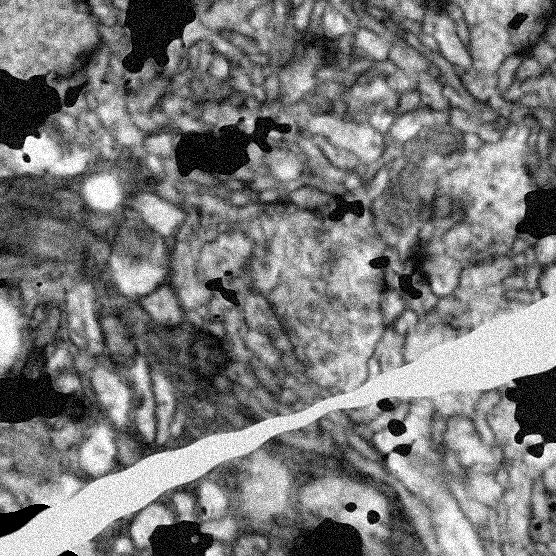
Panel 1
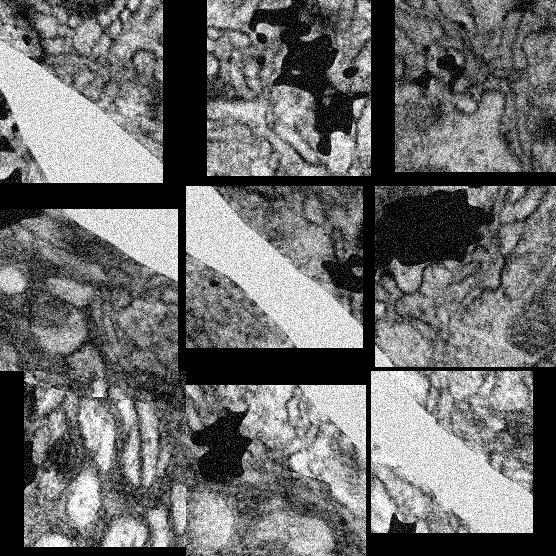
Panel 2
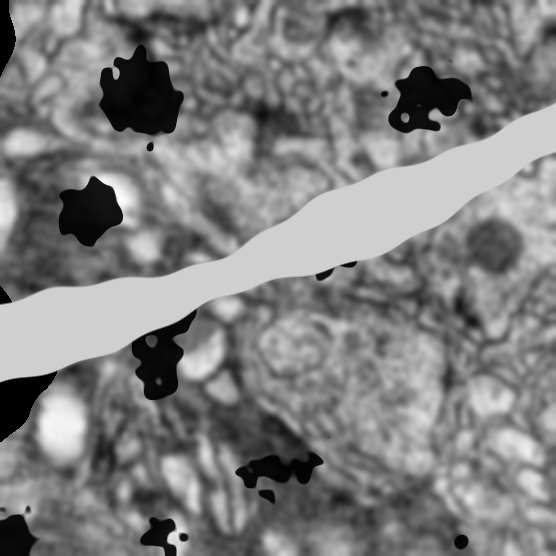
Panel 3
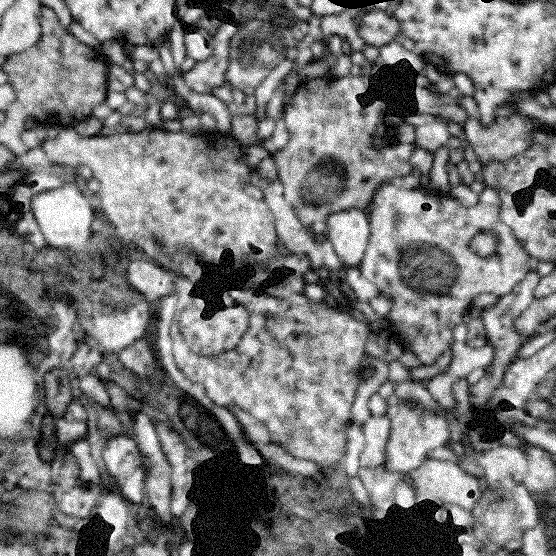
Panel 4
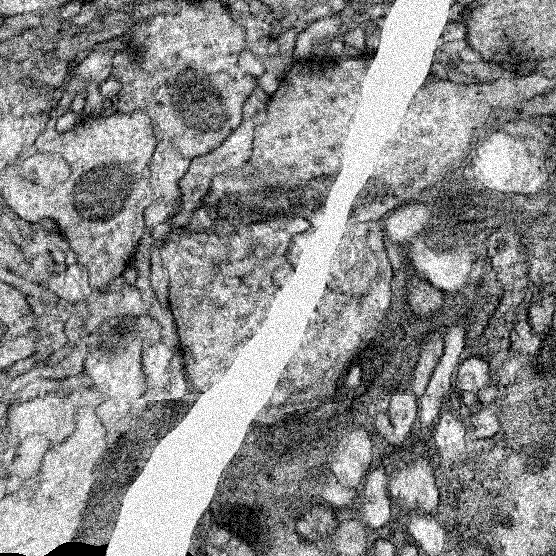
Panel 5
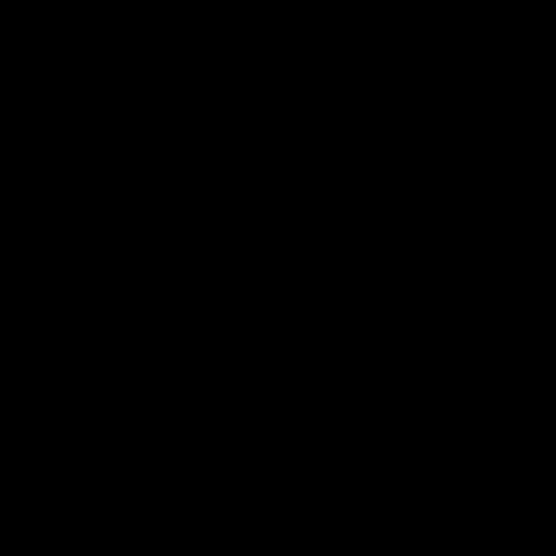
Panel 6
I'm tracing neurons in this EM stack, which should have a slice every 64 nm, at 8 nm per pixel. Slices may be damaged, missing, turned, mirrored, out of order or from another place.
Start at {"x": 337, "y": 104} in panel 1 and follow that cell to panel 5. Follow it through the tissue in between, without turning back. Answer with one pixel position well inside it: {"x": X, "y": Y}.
{"x": 167, "y": 167}

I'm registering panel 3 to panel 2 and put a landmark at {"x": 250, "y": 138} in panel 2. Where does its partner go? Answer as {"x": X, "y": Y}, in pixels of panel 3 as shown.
{"x": 309, "y": 174}

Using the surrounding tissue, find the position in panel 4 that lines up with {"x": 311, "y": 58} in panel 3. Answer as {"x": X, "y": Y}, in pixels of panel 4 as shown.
{"x": 263, "y": 87}

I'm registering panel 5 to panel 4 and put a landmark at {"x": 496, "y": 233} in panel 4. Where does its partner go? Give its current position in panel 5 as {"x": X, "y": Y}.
{"x": 35, "y": 159}

